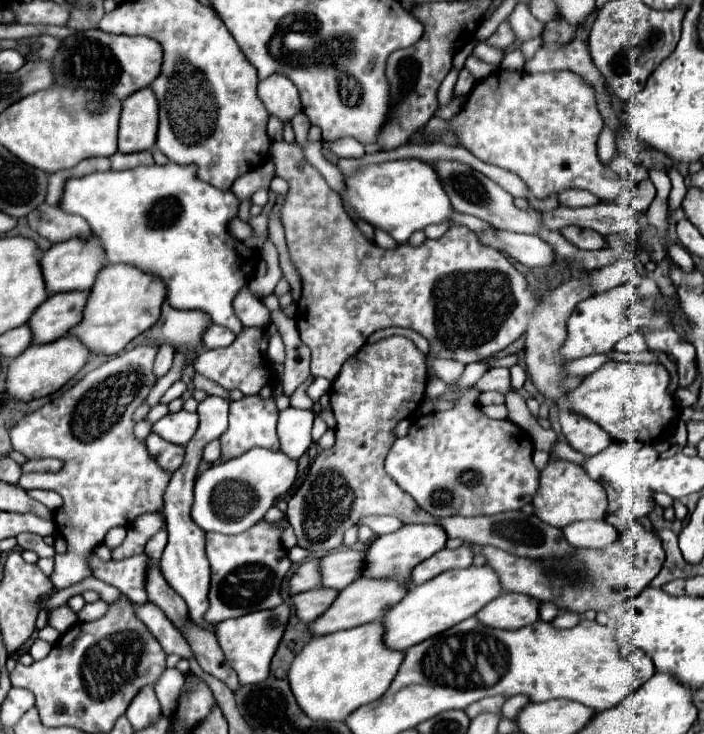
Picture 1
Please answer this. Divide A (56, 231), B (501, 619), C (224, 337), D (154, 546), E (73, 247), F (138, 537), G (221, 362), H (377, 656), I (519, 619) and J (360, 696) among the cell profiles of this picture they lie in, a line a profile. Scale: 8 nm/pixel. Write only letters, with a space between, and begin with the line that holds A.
A
B I
C
D
E
F
G
H J

